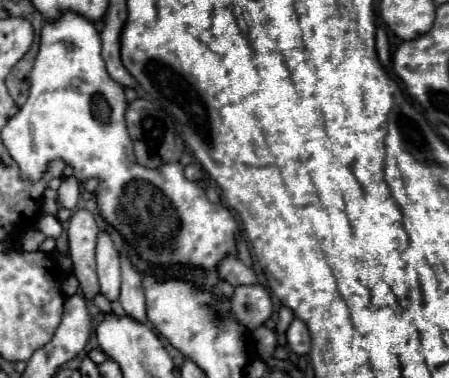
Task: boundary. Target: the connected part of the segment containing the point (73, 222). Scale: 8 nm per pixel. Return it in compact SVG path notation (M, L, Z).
M80 210L70 218L68 240L70 240L70 258L72 258L72 274L80 282L80 290L84 298L94 300L98 294L98 276L96 276L96 238L98 226L90 212Z

